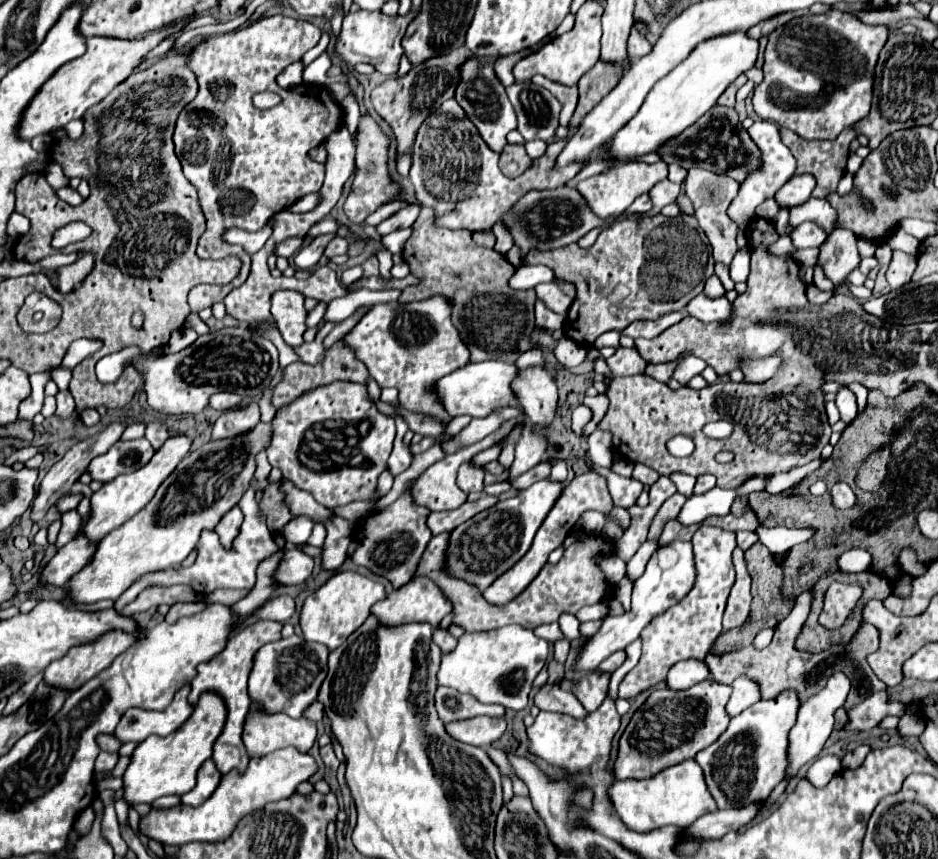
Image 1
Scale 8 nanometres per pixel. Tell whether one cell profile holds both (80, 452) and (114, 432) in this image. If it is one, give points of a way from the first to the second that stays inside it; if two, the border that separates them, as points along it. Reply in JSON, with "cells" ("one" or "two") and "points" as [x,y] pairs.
{"cells":"one","points":[[80,457]]}

